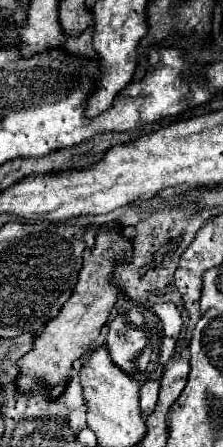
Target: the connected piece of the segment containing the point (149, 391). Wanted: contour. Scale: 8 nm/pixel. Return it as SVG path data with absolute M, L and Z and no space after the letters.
M147 381L141 385L141 411L143 415L149 415L155 409L159 397L159 381Z

